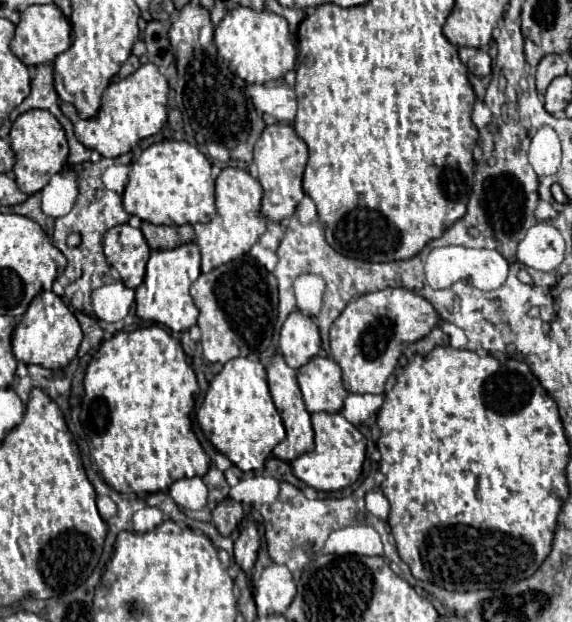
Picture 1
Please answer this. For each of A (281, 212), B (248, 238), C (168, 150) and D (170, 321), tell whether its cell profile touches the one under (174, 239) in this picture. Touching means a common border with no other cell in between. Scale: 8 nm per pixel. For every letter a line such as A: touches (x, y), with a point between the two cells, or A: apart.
A: apart
B: touches (194, 233)
C: touches (167, 225)
D: touches (172, 248)

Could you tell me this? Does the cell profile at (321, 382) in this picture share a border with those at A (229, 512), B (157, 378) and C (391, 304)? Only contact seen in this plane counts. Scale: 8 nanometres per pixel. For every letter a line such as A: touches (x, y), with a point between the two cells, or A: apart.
A: apart
B: apart
C: touches (340, 373)

